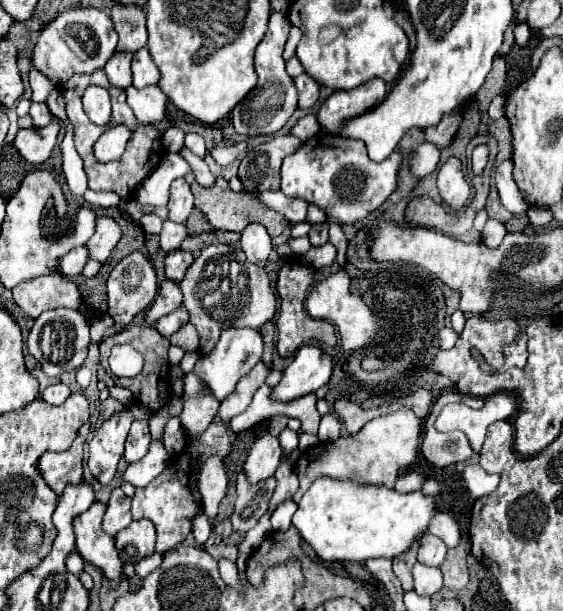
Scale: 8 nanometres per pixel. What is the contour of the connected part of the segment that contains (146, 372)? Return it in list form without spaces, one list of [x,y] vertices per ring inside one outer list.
[[[143,324],[143,326],[129,326],[129,328],[125,328],[125,330],[121,330],[121,332],[109,336],[109,338],[103,340],[101,346],[99,346],[99,350],[101,350],[101,364],[105,366],[107,372],[111,372],[111,370],[109,370],[109,364],[107,364],[107,358],[109,358],[109,352],[111,352],[111,348],[113,348],[115,344],[131,344],[131,346],[133,346],[135,350],[139,350],[139,352],[143,354],[143,358],[145,358],[145,366],[143,366],[141,374],[137,374],[137,376],[133,376],[133,378],[119,378],[119,376],[111,374],[111,378],[115,380],[115,384],[129,388],[129,390],[133,392],[133,400],[137,400],[139,404],[147,406],[149,410],[159,410],[159,408],[163,408],[163,406],[169,402],[169,398],[171,398],[169,360],[167,360],[167,350],[169,350],[169,346],[171,346],[169,340],[163,338],[163,336],[159,336],[159,332],[157,332],[153,326],[147,326],[147,324]]]

